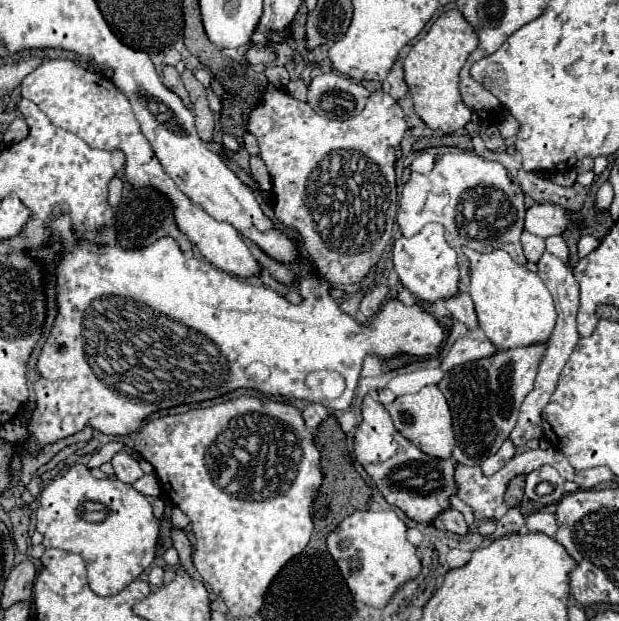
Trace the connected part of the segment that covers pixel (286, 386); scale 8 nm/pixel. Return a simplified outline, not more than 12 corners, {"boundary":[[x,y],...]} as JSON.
{"boundary":[[51,223],[59,313],[27,451],[239,387],[351,405],[365,355],[437,355],[185,257]]}

